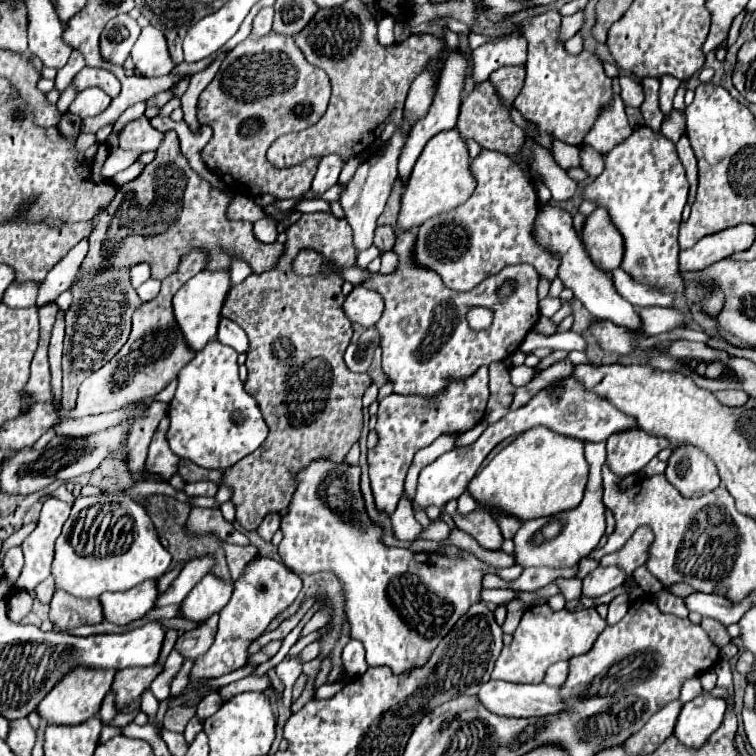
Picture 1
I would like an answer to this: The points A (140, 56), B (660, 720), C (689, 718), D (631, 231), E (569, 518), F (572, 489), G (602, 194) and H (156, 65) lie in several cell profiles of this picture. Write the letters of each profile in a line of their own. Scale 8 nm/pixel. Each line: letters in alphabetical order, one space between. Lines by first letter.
A H
B
C
D G
E
F

